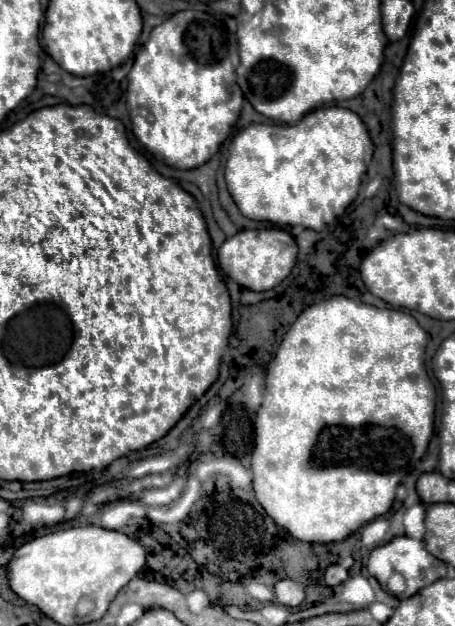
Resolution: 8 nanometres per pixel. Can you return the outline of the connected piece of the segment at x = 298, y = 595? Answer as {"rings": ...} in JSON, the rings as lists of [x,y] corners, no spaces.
{"rings":[[[282,579],[274,585],[276,601],[280,601],[286,607],[298,607],[304,601],[304,589],[290,579]]]}

